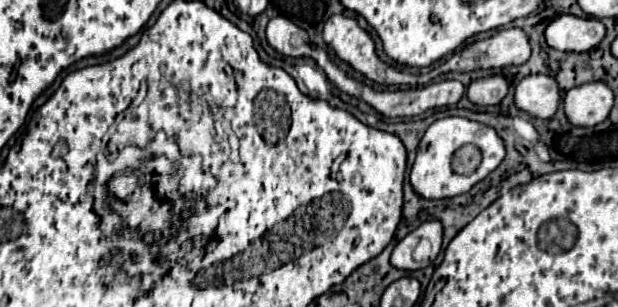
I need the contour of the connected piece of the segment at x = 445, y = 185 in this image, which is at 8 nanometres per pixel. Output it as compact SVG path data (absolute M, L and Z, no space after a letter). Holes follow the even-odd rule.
M463 117L437 119L437 121L433 121L429 125L429 129L425 131L425 135L419 141L417 157L415 157L415 163L411 167L409 181L411 181L413 191L419 197L423 197L423 199L449 199L449 197L457 197L461 193L467 193L475 183L479 183L491 171L495 171L497 165L503 161L503 157L505 157L505 147L503 147L501 137L495 133L495 129L491 129L491 127L483 125L483 123L477 123L477 121L463 119ZM463 143L465 145L467 143L475 145L481 151L481 155L483 155L481 165L471 175L455 175L453 169L451 169L451 157Z

